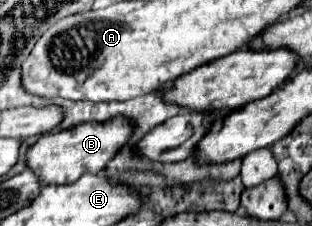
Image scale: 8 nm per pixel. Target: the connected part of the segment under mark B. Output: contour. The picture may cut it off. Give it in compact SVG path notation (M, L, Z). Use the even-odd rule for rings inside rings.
M115 116L115 120L109 120L107 124L79 124L73 130L43 134L27 152L27 168L39 176L41 184L71 184L81 174L99 174L127 144L127 124L129 120L123 120L123 116Z

